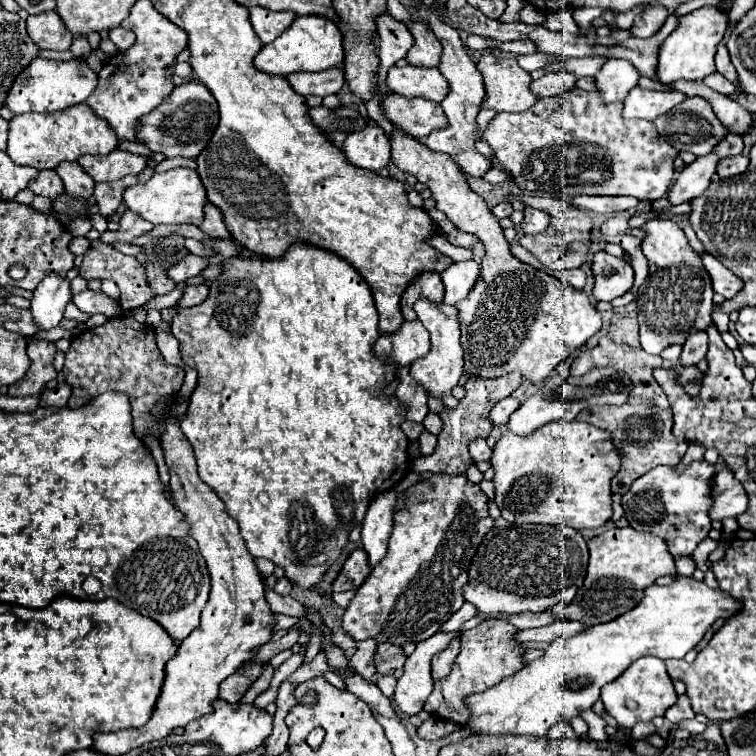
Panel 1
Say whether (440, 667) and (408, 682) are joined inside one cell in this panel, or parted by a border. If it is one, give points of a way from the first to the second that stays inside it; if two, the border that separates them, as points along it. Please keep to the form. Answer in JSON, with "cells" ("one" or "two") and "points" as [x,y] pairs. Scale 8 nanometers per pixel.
{"cells":"two","points":[[434,682],[431,675],[432,658],[448,648],[451,641],[459,639]]}

